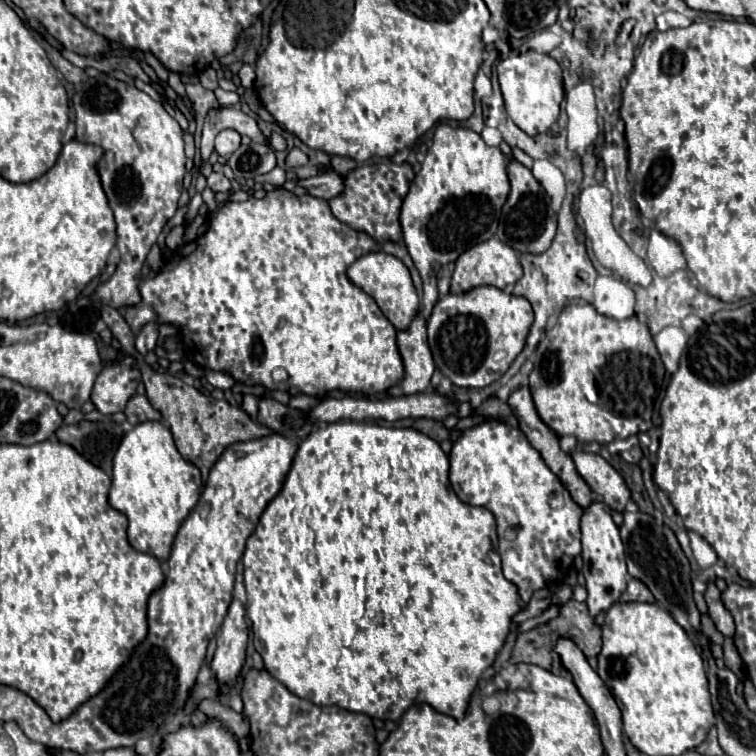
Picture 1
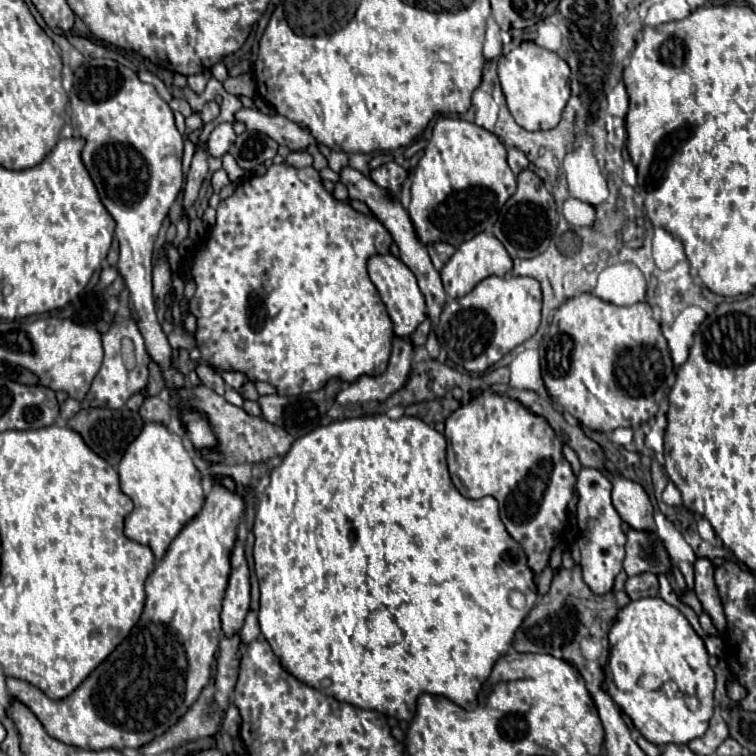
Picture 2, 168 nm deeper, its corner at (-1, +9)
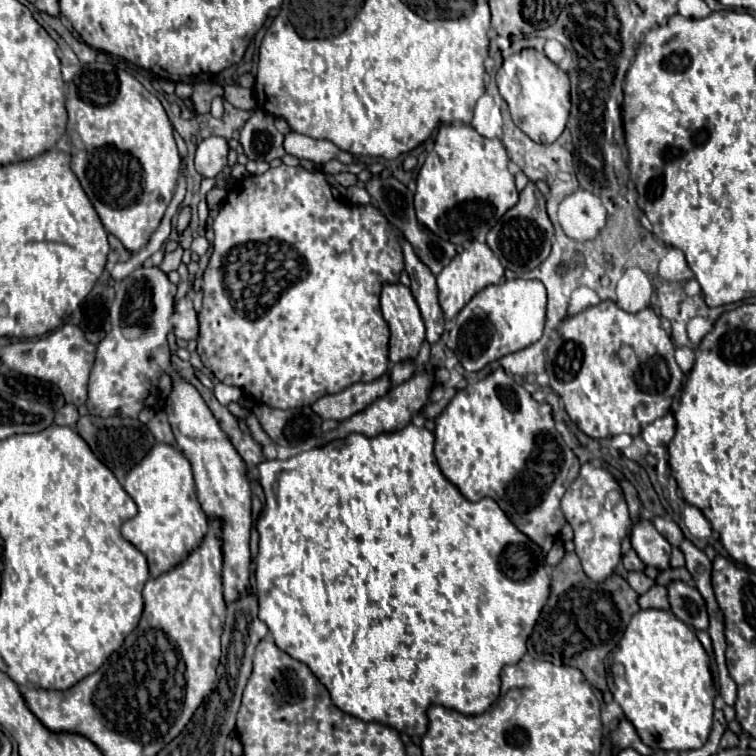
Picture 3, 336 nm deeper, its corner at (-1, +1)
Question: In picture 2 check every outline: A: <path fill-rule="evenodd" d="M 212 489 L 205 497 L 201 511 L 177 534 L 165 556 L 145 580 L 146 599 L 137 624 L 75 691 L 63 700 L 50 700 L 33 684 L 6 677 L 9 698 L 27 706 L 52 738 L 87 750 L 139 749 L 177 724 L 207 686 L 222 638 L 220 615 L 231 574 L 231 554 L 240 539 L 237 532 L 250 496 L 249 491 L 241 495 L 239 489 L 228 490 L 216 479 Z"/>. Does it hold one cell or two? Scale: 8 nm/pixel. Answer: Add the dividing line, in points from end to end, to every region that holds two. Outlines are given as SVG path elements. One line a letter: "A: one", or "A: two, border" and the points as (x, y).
A: one

